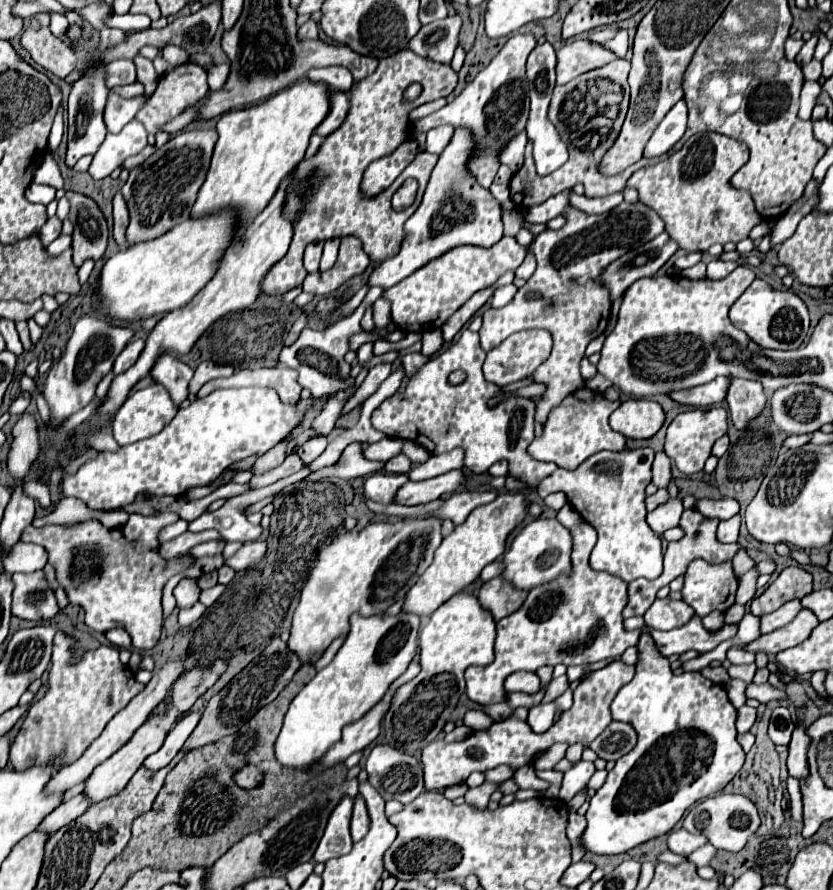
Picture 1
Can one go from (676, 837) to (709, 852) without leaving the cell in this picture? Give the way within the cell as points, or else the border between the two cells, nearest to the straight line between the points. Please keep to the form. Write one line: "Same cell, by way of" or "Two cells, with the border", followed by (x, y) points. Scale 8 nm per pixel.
Two cells, with the border (686, 856), (690, 855), (692, 852), (696, 851), (697, 849), (703, 847), (708, 843)

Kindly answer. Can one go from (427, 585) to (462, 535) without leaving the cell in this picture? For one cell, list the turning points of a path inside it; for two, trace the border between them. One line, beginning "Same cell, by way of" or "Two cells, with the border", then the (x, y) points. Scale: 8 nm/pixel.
Same cell, by way of (445, 548)

